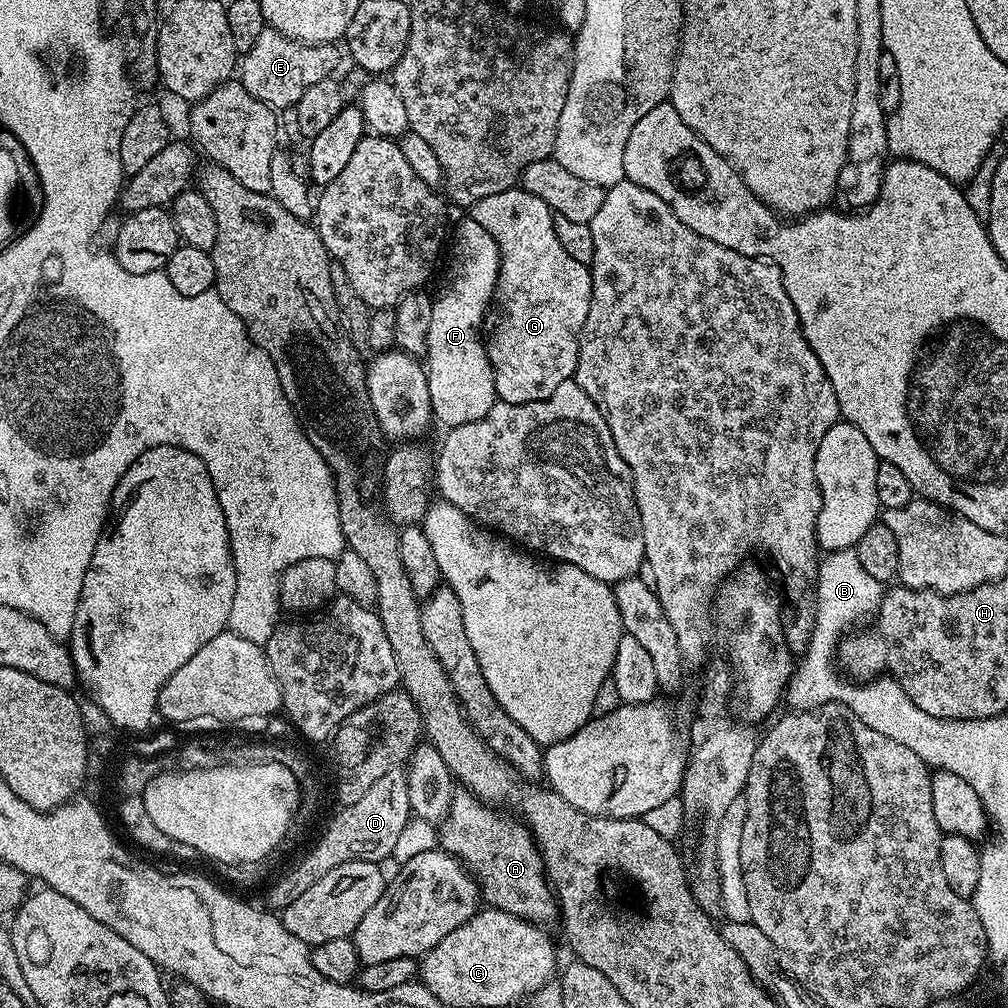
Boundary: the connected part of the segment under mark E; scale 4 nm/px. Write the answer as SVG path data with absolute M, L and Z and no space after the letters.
M265 27L264 32L258 34L258 42L254 42L254 46L243 53L238 64L238 80L245 90L258 98L258 102L273 110L292 110L295 109L298 98L302 98L302 94L306 94L314 82L322 82L335 73L332 71L340 60L336 50L336 44L299 44L296 40L288 40L280 32Z

